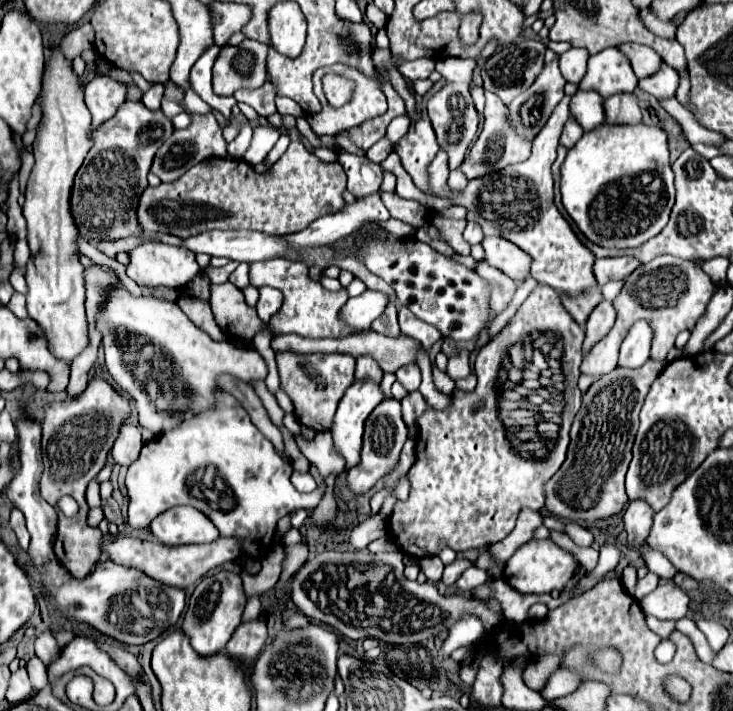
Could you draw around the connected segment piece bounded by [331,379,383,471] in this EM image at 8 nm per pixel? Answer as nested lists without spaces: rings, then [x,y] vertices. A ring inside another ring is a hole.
[[[355,381],[339,401],[339,409],[333,419],[331,435],[333,449],[345,459],[345,471],[359,463],[363,423],[369,413],[383,401],[379,385],[373,381]]]

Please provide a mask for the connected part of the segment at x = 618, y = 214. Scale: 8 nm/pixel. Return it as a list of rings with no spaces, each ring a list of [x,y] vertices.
[[[603,123],[583,133],[561,165],[561,203],[583,235],[607,249],[639,247],[661,233],[675,203],[665,131],[643,123]]]

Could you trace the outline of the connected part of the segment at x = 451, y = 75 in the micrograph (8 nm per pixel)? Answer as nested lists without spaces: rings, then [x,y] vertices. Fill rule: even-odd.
[[[445,58],[435,63],[435,70],[438,71],[446,81],[445,87],[439,89],[429,101],[427,101],[427,111],[429,111],[429,119],[433,123],[435,135],[437,135],[437,143],[439,147],[449,155],[449,169],[457,169],[463,163],[465,151],[471,145],[475,133],[477,133],[477,125],[479,125],[479,113],[475,109],[475,103],[469,95],[469,85],[473,79],[473,71],[477,67],[477,63],[473,59]],[[461,75],[461,77],[459,77]],[[453,95],[455,95],[455,111],[453,111]]]

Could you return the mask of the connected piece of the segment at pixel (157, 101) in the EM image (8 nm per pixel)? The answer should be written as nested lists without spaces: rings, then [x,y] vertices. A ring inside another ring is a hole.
[[[157,83],[153,85],[153,89],[149,89],[145,95],[143,95],[143,105],[151,111],[159,111],[161,109],[161,99],[163,99],[163,85]]]

